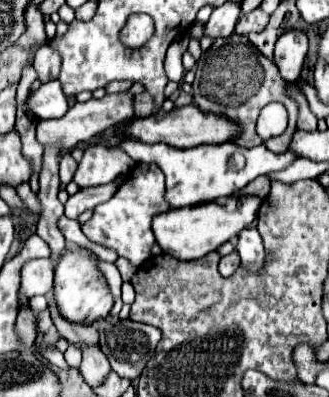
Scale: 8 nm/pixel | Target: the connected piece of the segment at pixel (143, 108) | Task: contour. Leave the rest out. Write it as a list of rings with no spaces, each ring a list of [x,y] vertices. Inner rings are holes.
[[[141,92],[133,98],[133,108],[135,108],[135,118],[147,118],[153,114],[153,102],[147,92]]]

